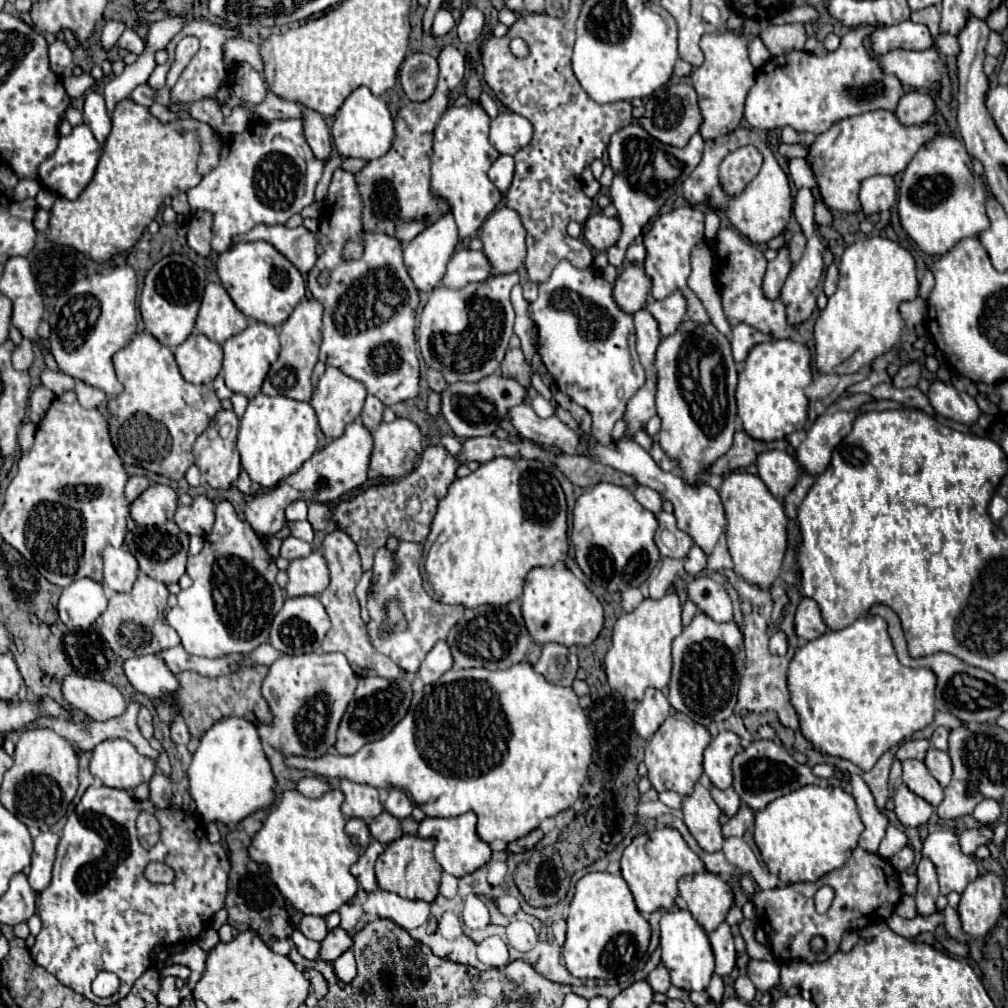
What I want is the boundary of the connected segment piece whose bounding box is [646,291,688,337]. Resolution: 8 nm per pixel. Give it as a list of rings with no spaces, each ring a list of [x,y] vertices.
[[[674,291],[670,297],[662,299],[662,301],[650,301],[646,305],[646,309],[656,317],[658,325],[660,325],[660,333],[664,337],[672,335],[678,331],[680,323],[686,317],[688,311],[688,301],[682,295],[682,291]]]

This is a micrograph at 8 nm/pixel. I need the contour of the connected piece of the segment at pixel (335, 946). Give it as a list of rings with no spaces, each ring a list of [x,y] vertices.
[[[336,927],[336,929],[332,929],[332,931],[328,933],[328,937],[322,941],[320,959],[332,963],[332,961],[336,961],[336,959],[338,959],[344,951],[348,951],[348,949],[352,949],[352,937],[350,937],[344,929]]]

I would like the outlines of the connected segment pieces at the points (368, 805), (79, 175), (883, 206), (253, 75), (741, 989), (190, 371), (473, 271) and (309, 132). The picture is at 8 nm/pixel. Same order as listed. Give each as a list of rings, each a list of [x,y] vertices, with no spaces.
[[[342,779],[340,781],[340,791],[346,797],[344,803],[342,803],[342,813],[344,813],[346,819],[360,817],[364,821],[370,821],[374,815],[382,813],[382,805],[380,805],[376,787]]]
[[[84,123],[76,125],[70,135],[60,137],[60,143],[58,143],[58,149],[54,151],[54,155],[50,155],[38,167],[38,181],[46,183],[46,187],[50,187],[54,193],[58,193],[66,199],[76,199],[84,191],[84,187],[90,183],[90,179],[96,171],[100,153],[102,153],[100,143],[94,139],[92,131]]]
[[[874,175],[862,181],[860,189],[860,205],[864,215],[888,211],[896,201],[896,185],[892,177]]]
[[[240,63],[234,71],[234,79],[232,79],[232,89],[234,95],[246,103],[260,103],[266,97],[266,87],[264,87],[264,79],[262,75],[258,75],[258,71],[254,71],[248,63]]]
[[[740,975],[736,981],[734,981],[734,991],[736,995],[742,999],[742,1001],[754,1001],[754,995],[756,995],[756,989],[752,985],[752,981],[746,977],[746,975]]]
[[[192,333],[174,351],[182,377],[188,383],[212,383],[222,367],[222,347],[206,335]]]
[[[460,249],[448,261],[444,285],[448,289],[462,289],[472,281],[484,281],[490,277],[490,263],[482,251]]]
[[[302,105],[302,125],[304,125],[306,141],[312,147],[314,155],[322,161],[328,161],[332,147],[330,147],[330,131],[324,117],[314,109]]]

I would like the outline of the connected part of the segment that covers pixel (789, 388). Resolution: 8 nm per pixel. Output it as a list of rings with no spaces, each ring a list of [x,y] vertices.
[[[772,339],[768,343],[754,345],[738,375],[736,387],[738,417],[742,419],[744,431],[758,441],[778,441],[788,437],[792,431],[802,429],[808,417],[808,399],[804,389],[810,381],[810,351],[804,343]]]

